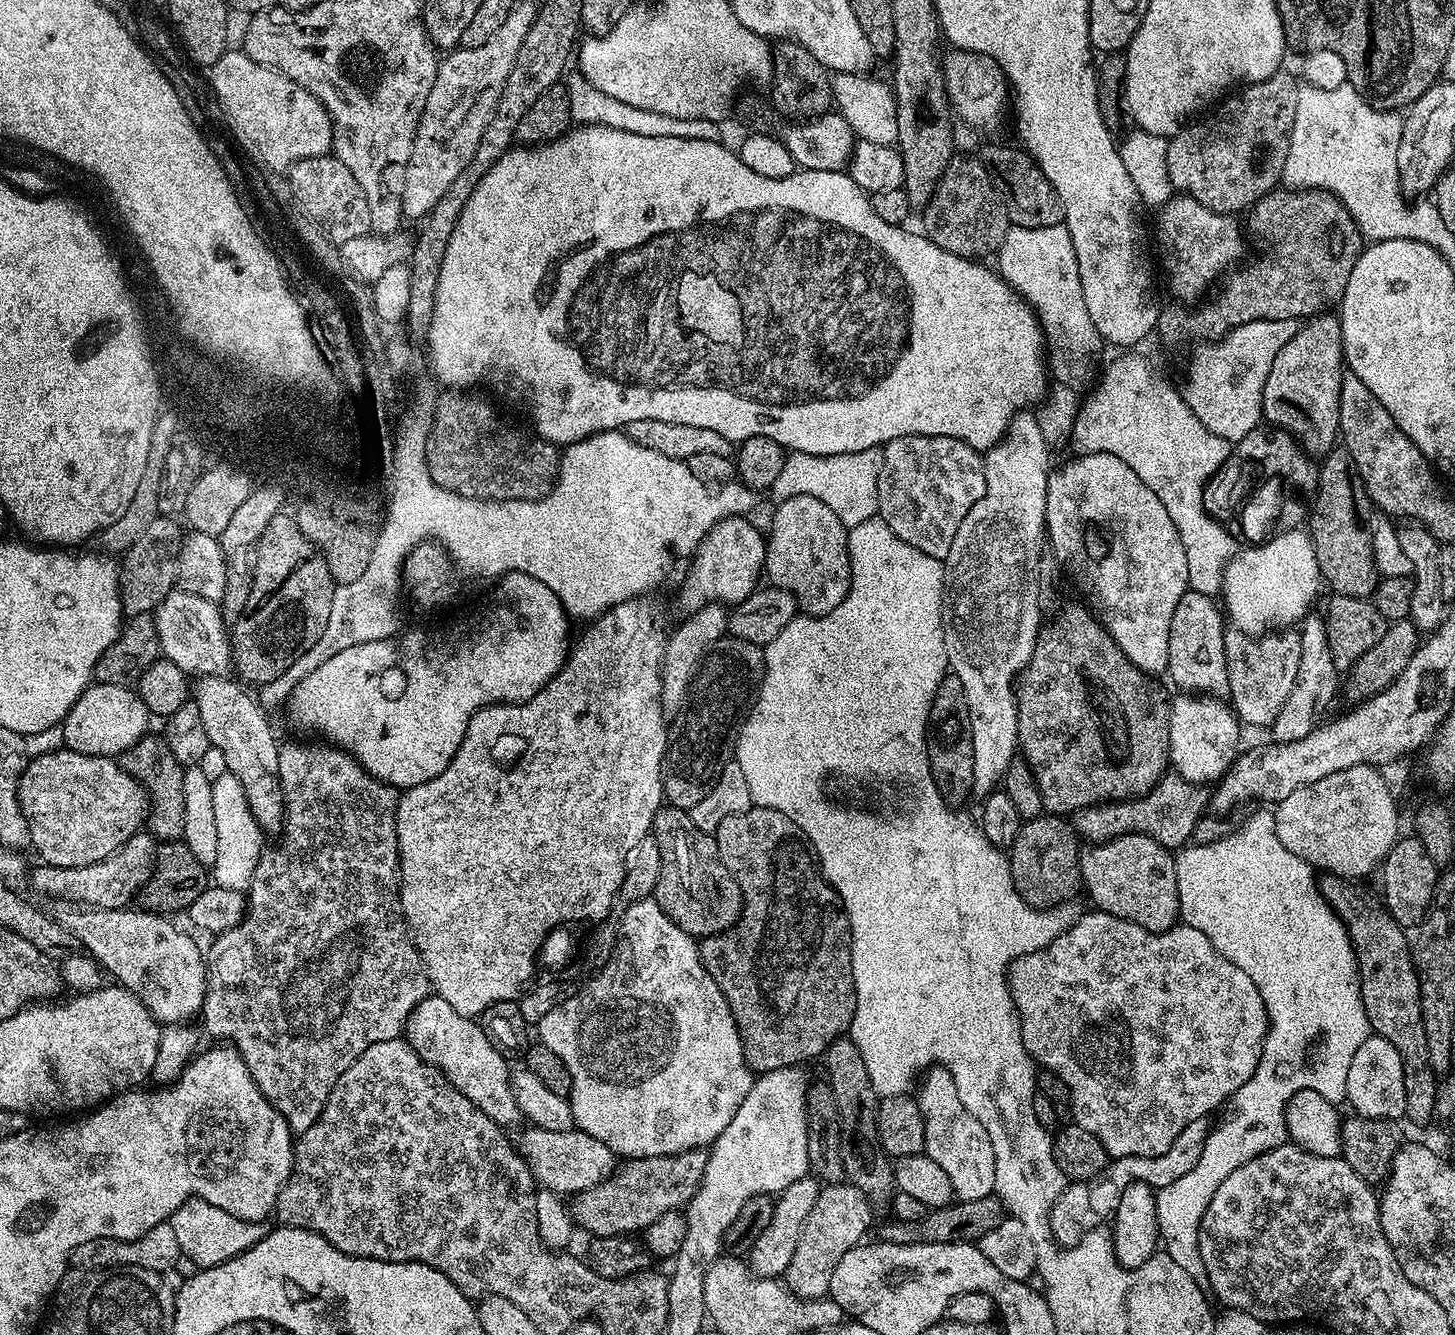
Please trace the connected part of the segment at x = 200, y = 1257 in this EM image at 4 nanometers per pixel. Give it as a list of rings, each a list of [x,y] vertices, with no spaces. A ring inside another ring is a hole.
[[[187,1200],[175,1214],[170,1223],[178,1237],[181,1254],[172,1269],[181,1281],[189,1280],[202,1268],[213,1268],[224,1264],[256,1244],[261,1237],[267,1236],[270,1228],[263,1220],[239,1220],[234,1214],[226,1214],[218,1206],[210,1206],[205,1200]]]

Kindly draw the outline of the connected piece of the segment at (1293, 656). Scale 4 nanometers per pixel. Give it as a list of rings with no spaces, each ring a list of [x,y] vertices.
[[[1229,627],[1224,633],[1224,645],[1232,711],[1245,725],[1253,724],[1256,728],[1263,724],[1264,727],[1272,725],[1282,706],[1286,706],[1286,698],[1290,698],[1290,690],[1294,690],[1294,682],[1298,678],[1298,658],[1302,658],[1299,631],[1280,630],[1257,638]]]

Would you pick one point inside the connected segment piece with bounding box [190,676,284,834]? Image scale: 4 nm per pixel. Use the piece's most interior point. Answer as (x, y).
(235, 724)

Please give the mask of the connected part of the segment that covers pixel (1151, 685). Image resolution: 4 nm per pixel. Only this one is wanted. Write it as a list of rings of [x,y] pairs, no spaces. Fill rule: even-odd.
[[[1065,603],[1049,619],[1052,621],[1041,627],[1034,654],[1014,685],[1018,748],[1024,763],[1032,770],[1045,809],[1052,814],[1071,814],[1092,804],[1145,796],[1170,768],[1169,697],[1164,697],[1163,690],[1152,681],[1155,679],[1129,664],[1114,638],[1089,612],[1080,604]]]

